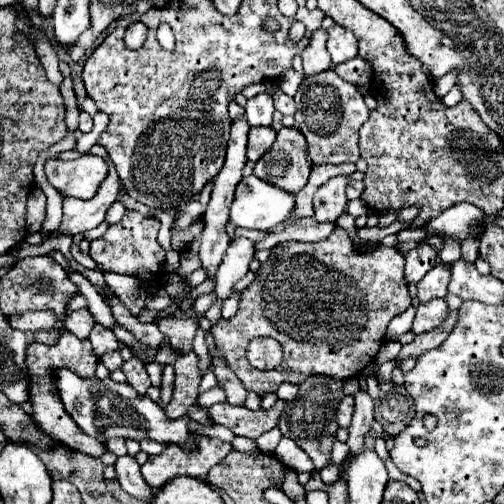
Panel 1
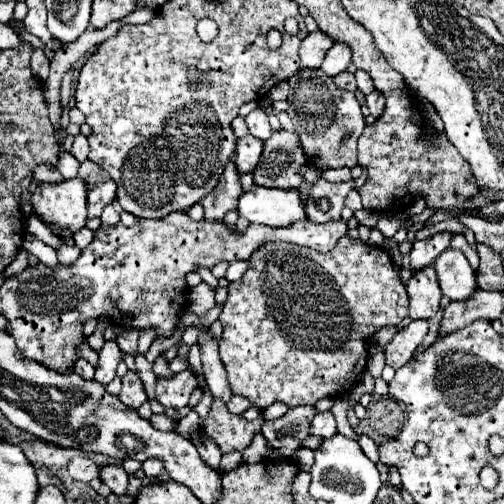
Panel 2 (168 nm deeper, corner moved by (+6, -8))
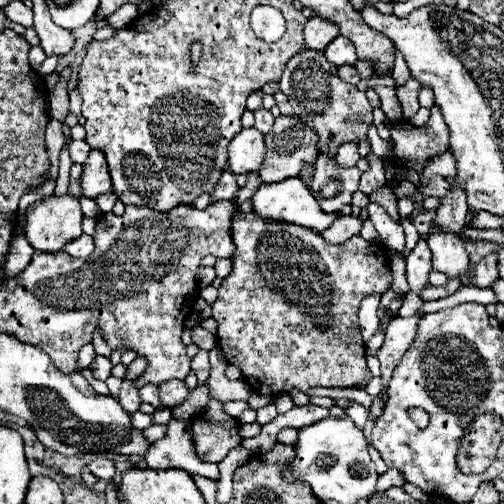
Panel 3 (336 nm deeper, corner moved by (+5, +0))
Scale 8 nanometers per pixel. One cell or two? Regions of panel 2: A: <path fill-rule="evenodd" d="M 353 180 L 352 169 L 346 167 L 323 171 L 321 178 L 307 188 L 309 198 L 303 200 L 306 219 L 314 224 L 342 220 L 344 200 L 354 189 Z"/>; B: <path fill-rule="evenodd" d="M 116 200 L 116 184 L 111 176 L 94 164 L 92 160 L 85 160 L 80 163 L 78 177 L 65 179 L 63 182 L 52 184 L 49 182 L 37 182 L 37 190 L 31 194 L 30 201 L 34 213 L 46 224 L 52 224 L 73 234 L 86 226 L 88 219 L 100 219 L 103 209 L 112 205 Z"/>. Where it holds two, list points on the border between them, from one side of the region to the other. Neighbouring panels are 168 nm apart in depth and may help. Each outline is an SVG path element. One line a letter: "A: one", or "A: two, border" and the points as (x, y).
A: two, border (321, 178), (332, 182), (352, 181)
B: two, border (78, 177), (81, 177), (87, 185), (86, 207), (88, 218)

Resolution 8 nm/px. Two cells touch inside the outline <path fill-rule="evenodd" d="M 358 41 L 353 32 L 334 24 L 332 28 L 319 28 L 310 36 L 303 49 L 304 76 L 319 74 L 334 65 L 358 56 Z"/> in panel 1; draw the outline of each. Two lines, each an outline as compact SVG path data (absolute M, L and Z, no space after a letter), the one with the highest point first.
M334 24L332 28L328 28L326 47L333 66L355 58L359 52L358 41L355 39L353 32L337 24Z
M319 28L311 34L310 40L301 54L304 76L332 69L331 57L326 47L327 40L328 29Z

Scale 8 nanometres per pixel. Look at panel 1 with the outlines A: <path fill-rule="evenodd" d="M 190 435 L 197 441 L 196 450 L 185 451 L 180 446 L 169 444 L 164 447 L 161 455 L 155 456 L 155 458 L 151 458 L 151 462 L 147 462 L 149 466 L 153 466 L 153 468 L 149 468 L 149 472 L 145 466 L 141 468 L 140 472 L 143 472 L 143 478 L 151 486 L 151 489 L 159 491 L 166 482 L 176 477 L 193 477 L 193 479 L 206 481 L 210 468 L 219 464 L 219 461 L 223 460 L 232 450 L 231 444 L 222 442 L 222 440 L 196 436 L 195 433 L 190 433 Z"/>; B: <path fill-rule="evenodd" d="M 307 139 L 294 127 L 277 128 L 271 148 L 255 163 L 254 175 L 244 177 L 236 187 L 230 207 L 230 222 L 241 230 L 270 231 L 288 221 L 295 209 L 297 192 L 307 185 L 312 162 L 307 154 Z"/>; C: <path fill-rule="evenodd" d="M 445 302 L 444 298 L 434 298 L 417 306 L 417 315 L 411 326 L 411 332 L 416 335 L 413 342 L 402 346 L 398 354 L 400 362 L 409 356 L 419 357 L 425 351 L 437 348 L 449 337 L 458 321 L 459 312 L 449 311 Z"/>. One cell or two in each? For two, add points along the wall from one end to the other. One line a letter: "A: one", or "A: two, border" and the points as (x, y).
A: one
B: two, border (254, 175), (275, 185), (295, 195)
C: two, border (448, 310), (446, 317), (436, 327), (416, 335)

